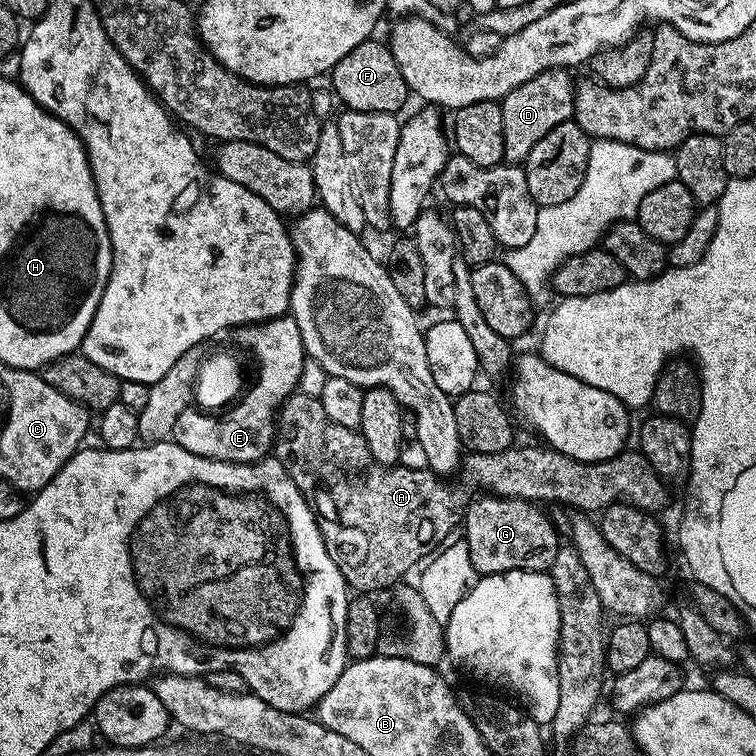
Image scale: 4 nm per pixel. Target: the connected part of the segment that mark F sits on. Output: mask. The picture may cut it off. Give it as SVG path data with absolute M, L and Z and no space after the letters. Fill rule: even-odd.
M376 38L363 40L342 62L338 62L330 73L332 88L341 100L345 109L354 111L382 111L399 113L399 108L407 100L410 93L406 86L406 78L402 78L402 70L398 70L398 62L394 62L394 54L387 43L376 41Z

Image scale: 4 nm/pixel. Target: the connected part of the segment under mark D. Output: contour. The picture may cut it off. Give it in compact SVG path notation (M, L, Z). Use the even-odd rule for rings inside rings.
M551 68L530 82L522 82L510 94L499 101L502 110L502 138L506 138L504 160L517 166L523 165L524 159L562 122L573 119L574 102L576 101L576 84L572 80L573 73L562 68Z

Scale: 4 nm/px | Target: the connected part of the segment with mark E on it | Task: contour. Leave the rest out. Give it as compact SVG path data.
M277 318L266 320L259 324L246 324L243 328L248 332L260 332L260 340L256 340L256 352L264 360L264 376L260 376L260 384L256 384L256 392L248 396L248 400L231 405L221 416L211 416L208 410L189 410L178 414L178 418L172 427L170 437L172 443L182 446L182 450L190 450L190 454L198 454L202 458L214 458L222 462L234 462L235 464L254 464L257 460L263 460L269 455L274 444L274 417L284 400L297 391L300 375L306 365L306 353L302 334L298 326L291 318Z

